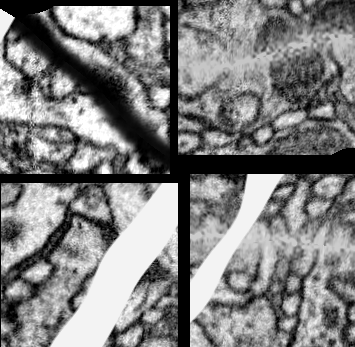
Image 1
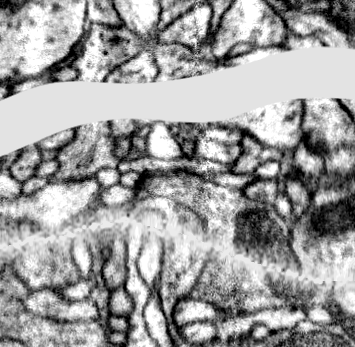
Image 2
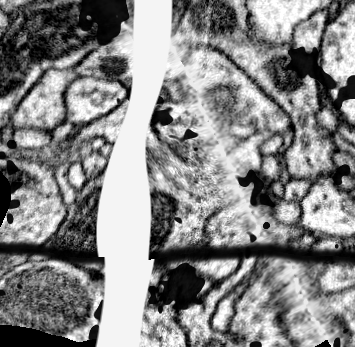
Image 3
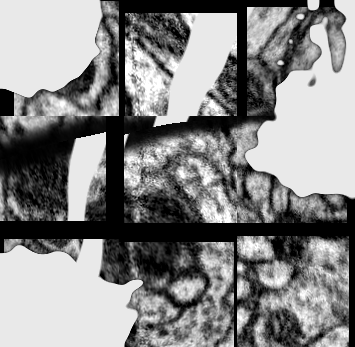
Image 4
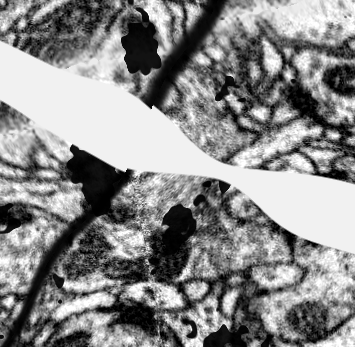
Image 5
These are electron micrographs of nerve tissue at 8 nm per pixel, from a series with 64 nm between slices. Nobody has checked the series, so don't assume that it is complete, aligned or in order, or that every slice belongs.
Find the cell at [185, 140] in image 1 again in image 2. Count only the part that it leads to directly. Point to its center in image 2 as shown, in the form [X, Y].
[198, 333]

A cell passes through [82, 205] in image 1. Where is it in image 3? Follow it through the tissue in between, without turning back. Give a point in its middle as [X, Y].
[307, 37]

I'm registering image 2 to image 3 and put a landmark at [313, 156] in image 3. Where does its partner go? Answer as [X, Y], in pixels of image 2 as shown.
[92, 145]

